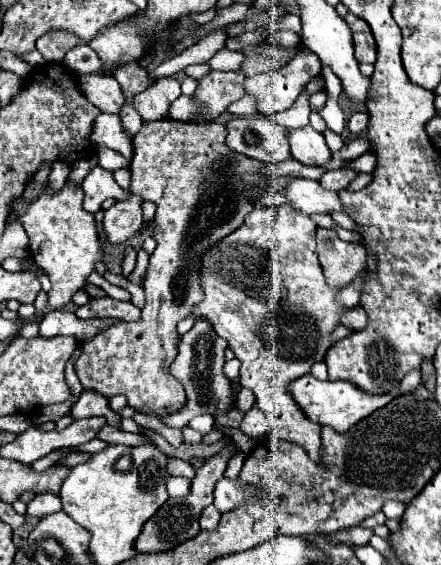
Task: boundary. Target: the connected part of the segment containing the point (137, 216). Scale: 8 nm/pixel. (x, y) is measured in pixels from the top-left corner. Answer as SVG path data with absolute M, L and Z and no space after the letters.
M131 195L131 199L117 201L109 211L105 211L103 227L111 243L125 243L143 225L141 201L141 197Z

